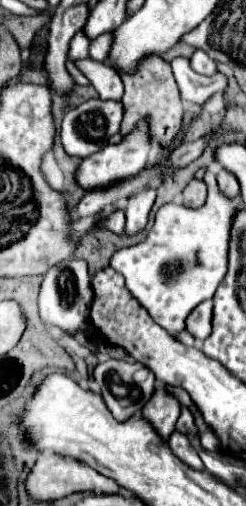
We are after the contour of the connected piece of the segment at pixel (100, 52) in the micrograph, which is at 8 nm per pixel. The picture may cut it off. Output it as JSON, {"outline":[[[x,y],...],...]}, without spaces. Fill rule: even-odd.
{"outline":[[[112,32],[100,34],[98,38],[94,38],[92,44],[90,44],[90,58],[104,62],[108,58],[108,52],[112,48],[112,42],[114,42],[114,34]]]}

